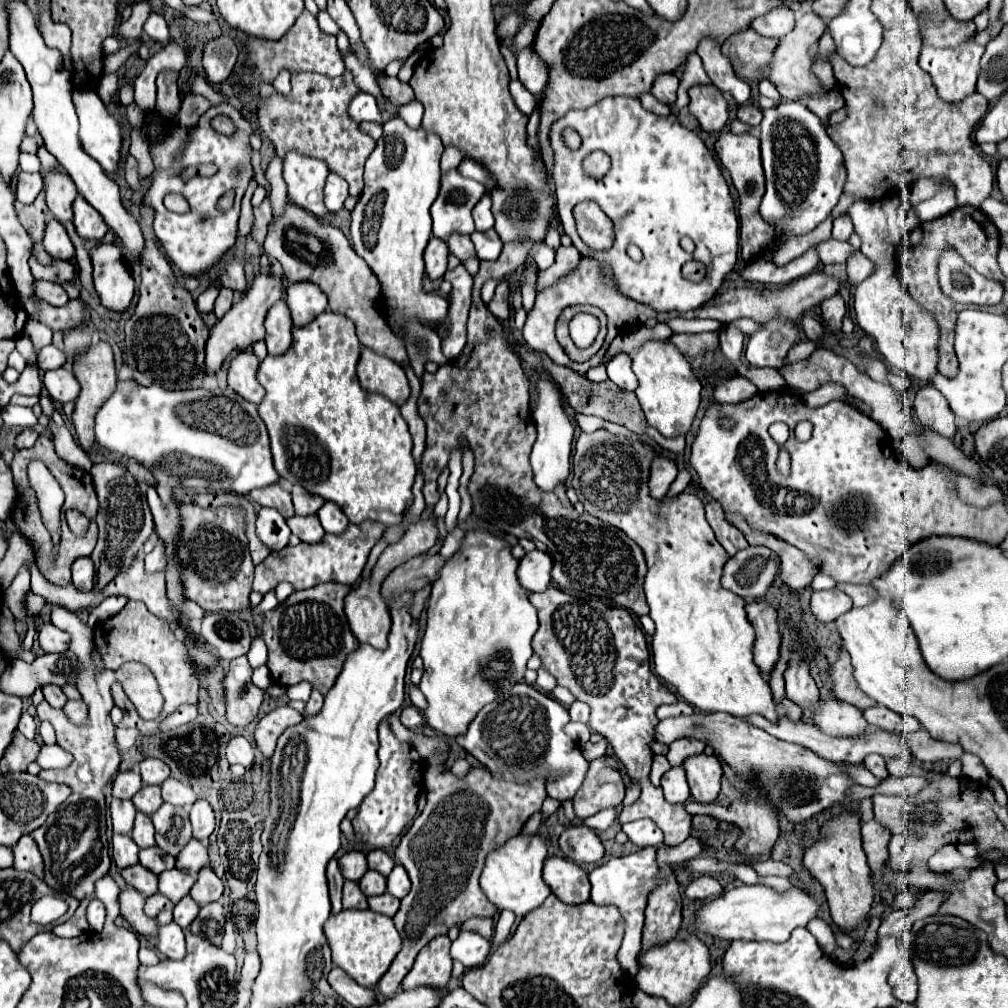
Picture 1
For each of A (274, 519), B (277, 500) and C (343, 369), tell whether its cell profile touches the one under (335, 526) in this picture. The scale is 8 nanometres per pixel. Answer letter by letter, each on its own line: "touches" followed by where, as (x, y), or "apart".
A: apart
B: apart
C: touches (340, 509)

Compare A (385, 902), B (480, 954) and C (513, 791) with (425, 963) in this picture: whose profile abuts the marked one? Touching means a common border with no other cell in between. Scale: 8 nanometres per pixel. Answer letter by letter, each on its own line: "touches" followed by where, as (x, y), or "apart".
A: apart
B: touches (449, 951)
C: touches (417, 954)

